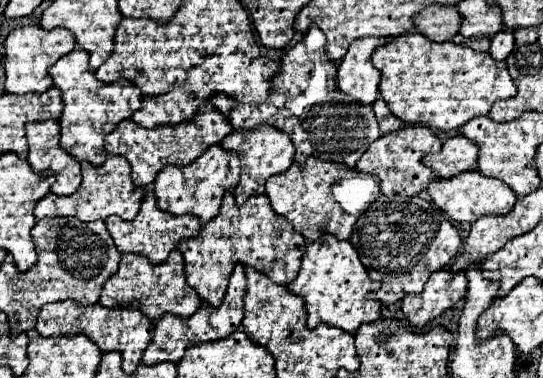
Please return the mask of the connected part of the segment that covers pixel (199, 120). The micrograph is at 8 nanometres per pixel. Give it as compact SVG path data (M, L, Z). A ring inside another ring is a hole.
M205 102L199 106L199 110L195 112L195 116L191 120L181 122L181 124L165 124L165 126L155 126L153 130L149 130L149 128L137 126L133 120L123 120L117 124L117 128L113 132L109 132L105 136L105 150L109 154L125 156L127 162L131 164L133 184L147 186L155 180L157 172L165 164L193 162L205 148L219 144L231 130L233 130L233 126L229 124L229 120L225 120L225 116L221 116L221 112L217 112L217 108L213 108L213 104Z

